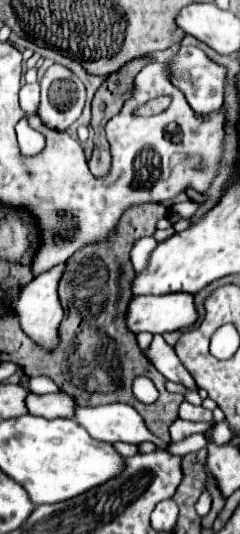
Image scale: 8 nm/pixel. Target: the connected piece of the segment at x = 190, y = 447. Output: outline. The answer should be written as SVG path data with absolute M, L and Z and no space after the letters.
M193 434L193 436L181 440L179 444L171 444L167 450L171 450L171 454L181 454L181 456L185 456L185 454L197 452L197 450L201 450L201 448L205 448L205 446L207 446L205 436L203 436L203 434Z

